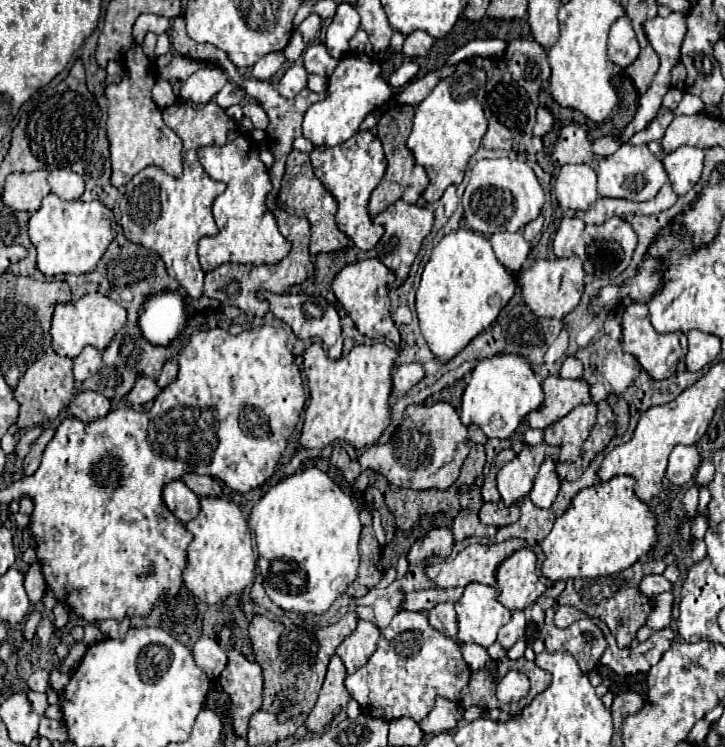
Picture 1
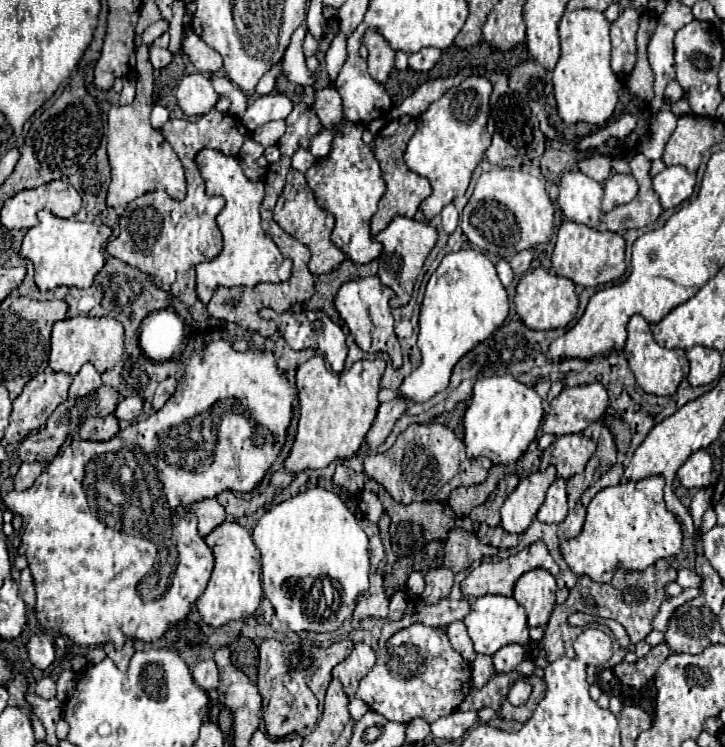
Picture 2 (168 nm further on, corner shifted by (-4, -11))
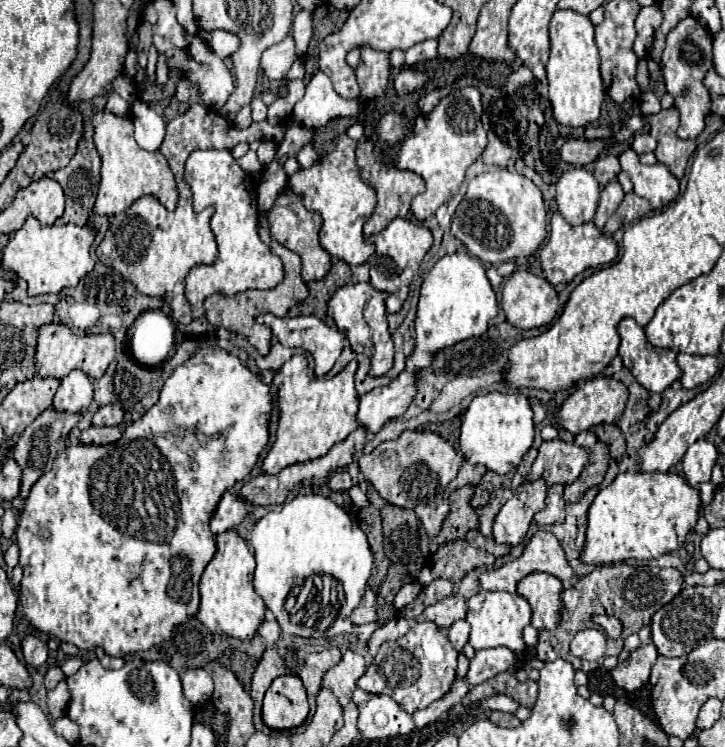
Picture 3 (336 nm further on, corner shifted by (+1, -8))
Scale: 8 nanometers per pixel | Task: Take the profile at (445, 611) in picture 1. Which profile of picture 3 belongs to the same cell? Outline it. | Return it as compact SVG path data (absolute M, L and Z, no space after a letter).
M454 621L452 627L448 629L448 639L456 651L462 651L462 647L468 643L470 635L470 625L466 621Z

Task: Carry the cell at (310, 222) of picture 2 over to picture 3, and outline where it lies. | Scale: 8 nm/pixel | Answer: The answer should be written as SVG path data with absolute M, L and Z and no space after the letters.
M286 187L274 207L268 213L268 221L270 221L270 233L276 241L280 241L282 245L286 245L288 249L296 251L302 257L302 279L304 281L314 281L314 279L322 279L328 269L332 267L332 257L322 249L320 241L318 241L318 233L322 227L322 217L320 213L310 213L306 211L306 207L300 201L300 195L296 195L290 187Z

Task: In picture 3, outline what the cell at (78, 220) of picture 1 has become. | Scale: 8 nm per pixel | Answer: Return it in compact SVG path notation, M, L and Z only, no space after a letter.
M28 217L22 229L18 229L6 245L2 267L28 281L28 295L58 293L64 287L76 287L78 281L94 269L94 261L90 257L90 245L94 237L96 231L86 225L78 227L56 221L54 225L46 227L40 225L36 217Z

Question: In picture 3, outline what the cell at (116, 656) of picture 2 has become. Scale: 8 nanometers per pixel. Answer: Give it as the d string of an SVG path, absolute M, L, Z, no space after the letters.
M96 649L96 657L100 659L100 663L102 663L106 669L120 669L120 667L124 665L124 659L110 657L108 653L104 653L104 649Z

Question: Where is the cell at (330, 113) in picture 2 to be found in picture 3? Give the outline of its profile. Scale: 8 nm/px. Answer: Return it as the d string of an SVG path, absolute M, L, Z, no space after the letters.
M346 133L338 137L330 155L308 169L296 171L288 179L288 185L302 197L308 211L318 211L322 215L324 225L320 229L320 245L332 257L338 257L348 265L362 265L374 253L374 245L364 239L362 225L376 207L376 191L360 177L360 169L356 165L356 141L352 141Z

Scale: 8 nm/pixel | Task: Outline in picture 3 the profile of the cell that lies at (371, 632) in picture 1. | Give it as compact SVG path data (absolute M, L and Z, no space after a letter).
M348 649L348 651L344 651L342 661L338 665L334 665L332 669L328 669L328 673L324 675L322 687L332 689L334 695L338 697L340 705L346 705L352 699L356 681L364 675L364 671L366 671L366 663L364 663L362 653Z

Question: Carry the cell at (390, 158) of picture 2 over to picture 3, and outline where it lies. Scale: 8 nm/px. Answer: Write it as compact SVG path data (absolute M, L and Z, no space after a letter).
M366 139L364 143L358 145L356 149L356 163L358 163L358 169L362 173L362 179L366 183L370 183L374 189L376 189L376 195L378 195L378 205L372 213L372 217L364 223L364 235L370 237L370 235L376 235L380 233L392 219L396 217L406 217L408 211L410 211L410 203L412 199L424 191L424 179L412 171L402 171L402 169L396 169L394 165L386 165L384 163L384 157L382 153L378 151L376 147L378 141L374 139Z

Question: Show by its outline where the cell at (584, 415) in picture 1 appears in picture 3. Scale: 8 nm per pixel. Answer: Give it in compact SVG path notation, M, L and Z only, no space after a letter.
M560 439L544 441L538 449L538 457L528 475L530 481L540 477L546 479L548 485L562 483L568 485L578 479L584 465L588 463L588 451L576 443L564 443Z

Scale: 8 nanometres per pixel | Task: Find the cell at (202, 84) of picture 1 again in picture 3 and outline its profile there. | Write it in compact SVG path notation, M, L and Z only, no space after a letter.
M180 79L178 87L176 87L176 99L180 103L186 103L190 99L190 91L192 91L192 83L188 79Z

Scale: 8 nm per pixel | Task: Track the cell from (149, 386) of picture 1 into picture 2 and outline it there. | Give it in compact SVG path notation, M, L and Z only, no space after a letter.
M129 396L117 404L113 416L117 420L129 420L131 422L133 418L137 418L141 414L141 410L143 410L143 400L139 396Z

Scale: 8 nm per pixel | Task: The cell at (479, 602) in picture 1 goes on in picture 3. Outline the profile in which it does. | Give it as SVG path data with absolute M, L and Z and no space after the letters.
M480 591L468 599L468 613L466 621L470 623L470 645L480 651L480 649L490 649L490 647L508 647L514 653L524 651L526 643L522 639L522 629L530 623L530 605L524 597L518 593L502 593L502 591Z

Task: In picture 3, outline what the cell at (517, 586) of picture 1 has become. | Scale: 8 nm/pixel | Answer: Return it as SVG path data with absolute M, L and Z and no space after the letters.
M530 573L518 583L518 593L532 607L530 625L540 629L554 629L560 621L560 591L562 583L558 577L548 573Z

